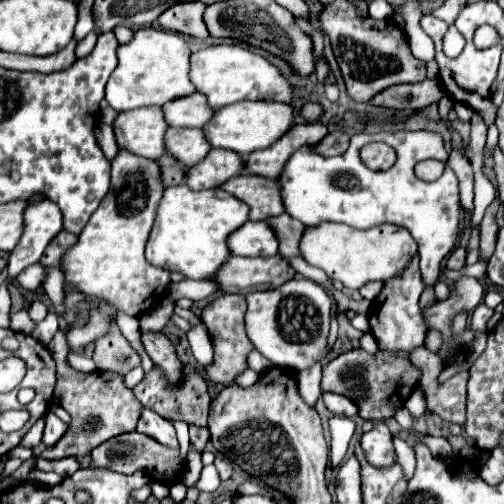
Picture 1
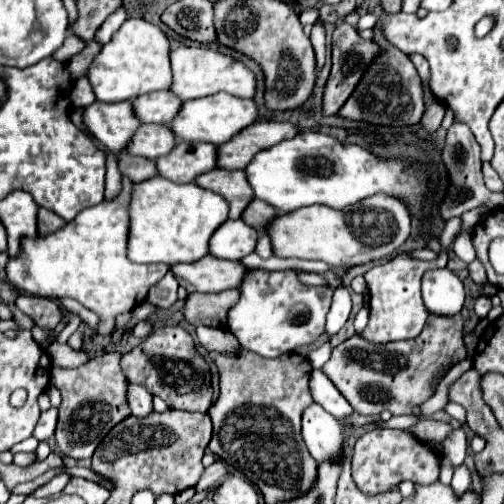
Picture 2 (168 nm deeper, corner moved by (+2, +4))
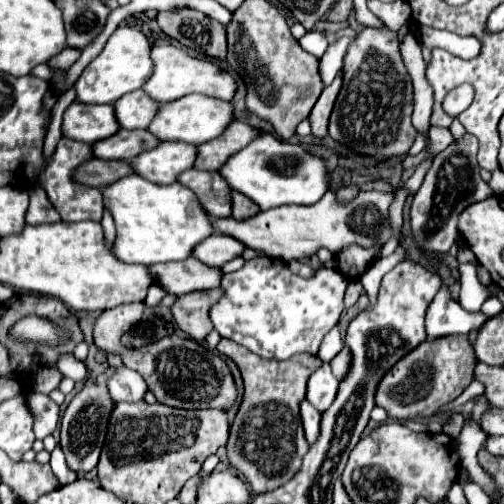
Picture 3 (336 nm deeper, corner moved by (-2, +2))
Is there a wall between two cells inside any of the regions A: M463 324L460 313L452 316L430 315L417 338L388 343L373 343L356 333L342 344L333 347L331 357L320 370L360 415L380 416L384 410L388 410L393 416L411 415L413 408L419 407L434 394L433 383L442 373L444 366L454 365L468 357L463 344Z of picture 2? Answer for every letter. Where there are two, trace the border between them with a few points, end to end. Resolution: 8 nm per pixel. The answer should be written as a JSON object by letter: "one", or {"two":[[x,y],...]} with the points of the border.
{"A":"one"}

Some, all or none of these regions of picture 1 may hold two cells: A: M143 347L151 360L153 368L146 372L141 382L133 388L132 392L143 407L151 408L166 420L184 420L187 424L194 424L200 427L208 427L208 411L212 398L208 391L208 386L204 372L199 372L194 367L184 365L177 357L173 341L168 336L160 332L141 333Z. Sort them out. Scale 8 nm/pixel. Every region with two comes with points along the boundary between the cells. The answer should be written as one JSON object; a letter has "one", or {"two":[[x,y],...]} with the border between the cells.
{"A":{"two":[[154,365],[156,364],[172,383],[179,381],[181,369],[184,365]]}}

